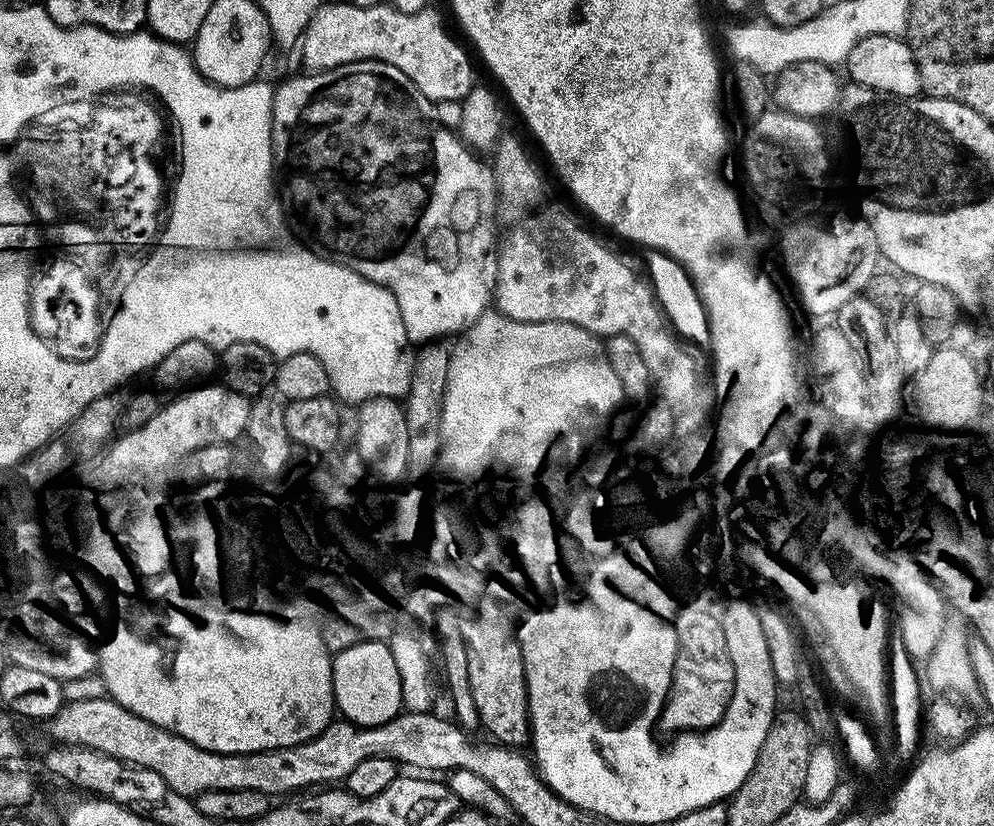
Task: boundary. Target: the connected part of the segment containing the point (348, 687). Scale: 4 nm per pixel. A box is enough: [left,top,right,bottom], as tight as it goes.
[332,640,402,728]

